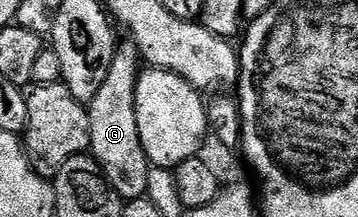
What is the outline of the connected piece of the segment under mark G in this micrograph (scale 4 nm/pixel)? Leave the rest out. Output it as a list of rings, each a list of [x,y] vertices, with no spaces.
[[[125,41],[113,54],[111,69],[107,69],[107,81],[99,85],[99,93],[87,105],[89,112],[89,151],[97,160],[102,175],[113,187],[122,200],[146,198],[148,173],[151,168],[143,141],[139,141],[139,121],[135,117],[135,89],[137,77],[142,70],[143,60],[137,46],[132,41]]]

